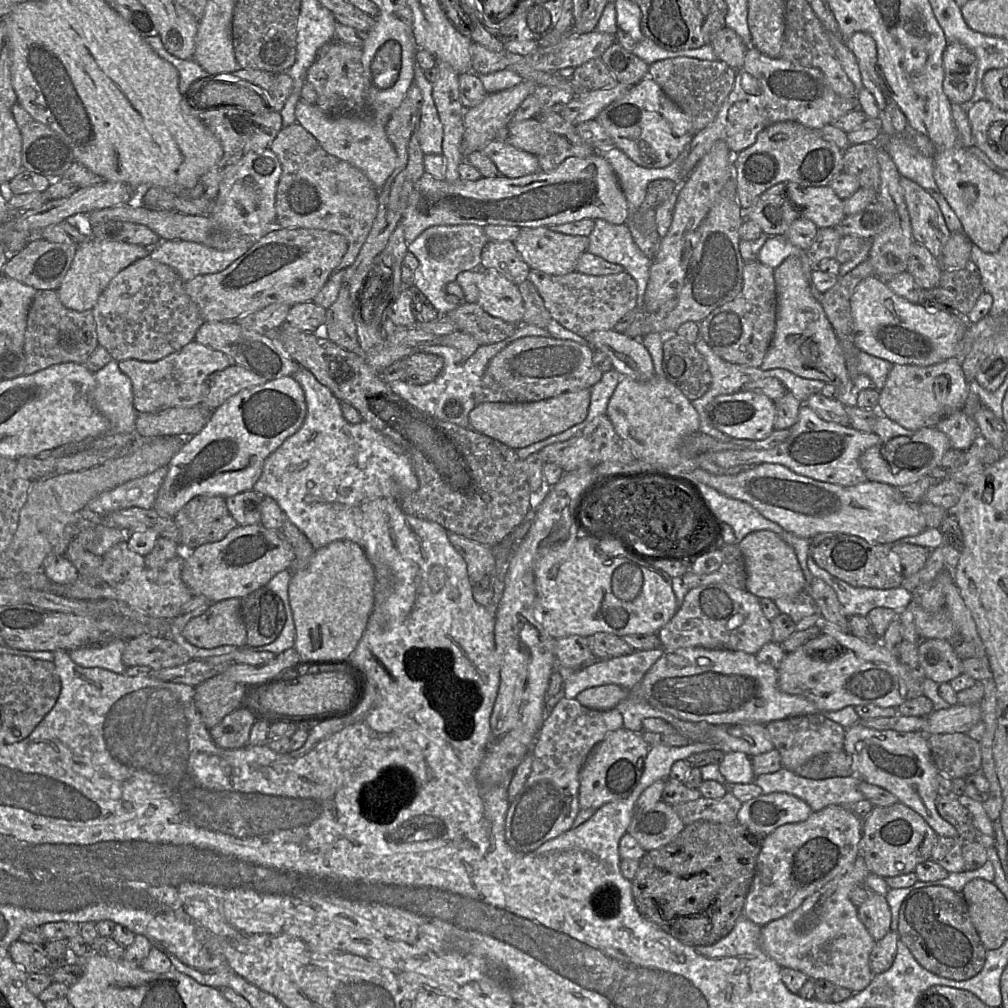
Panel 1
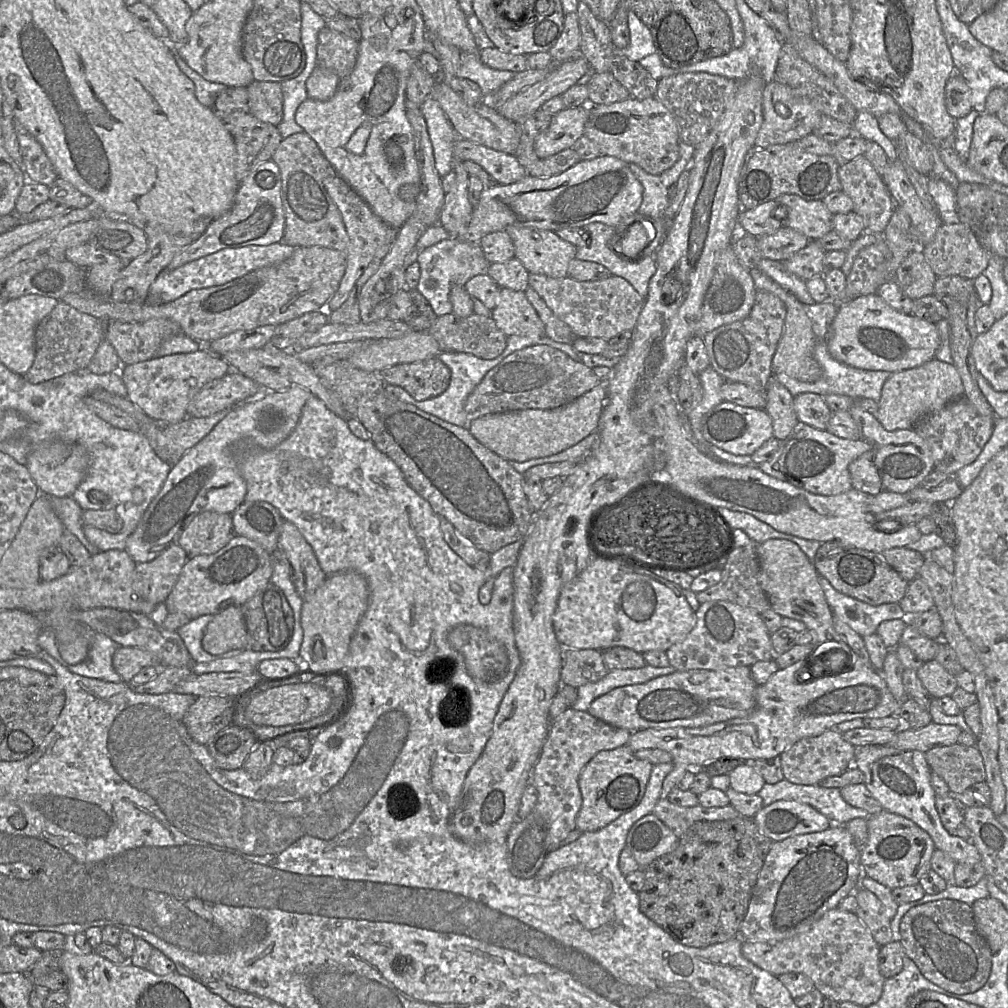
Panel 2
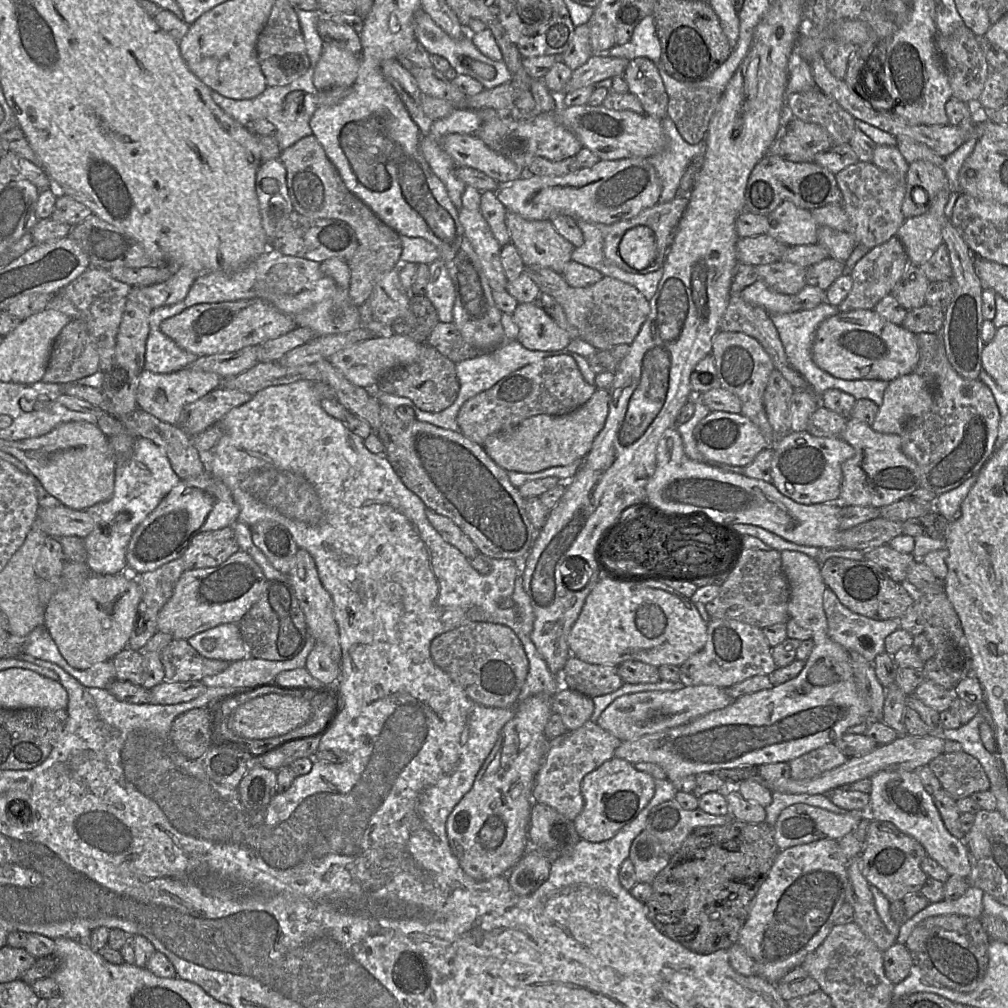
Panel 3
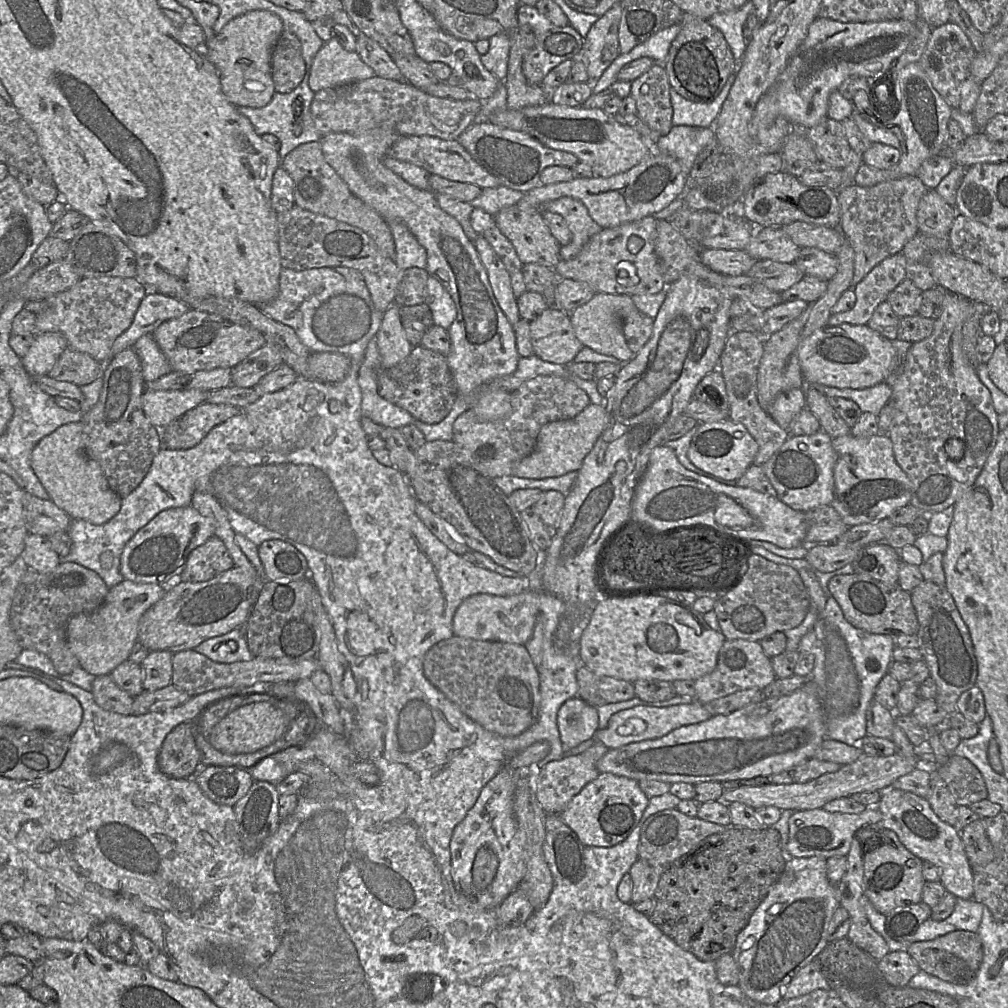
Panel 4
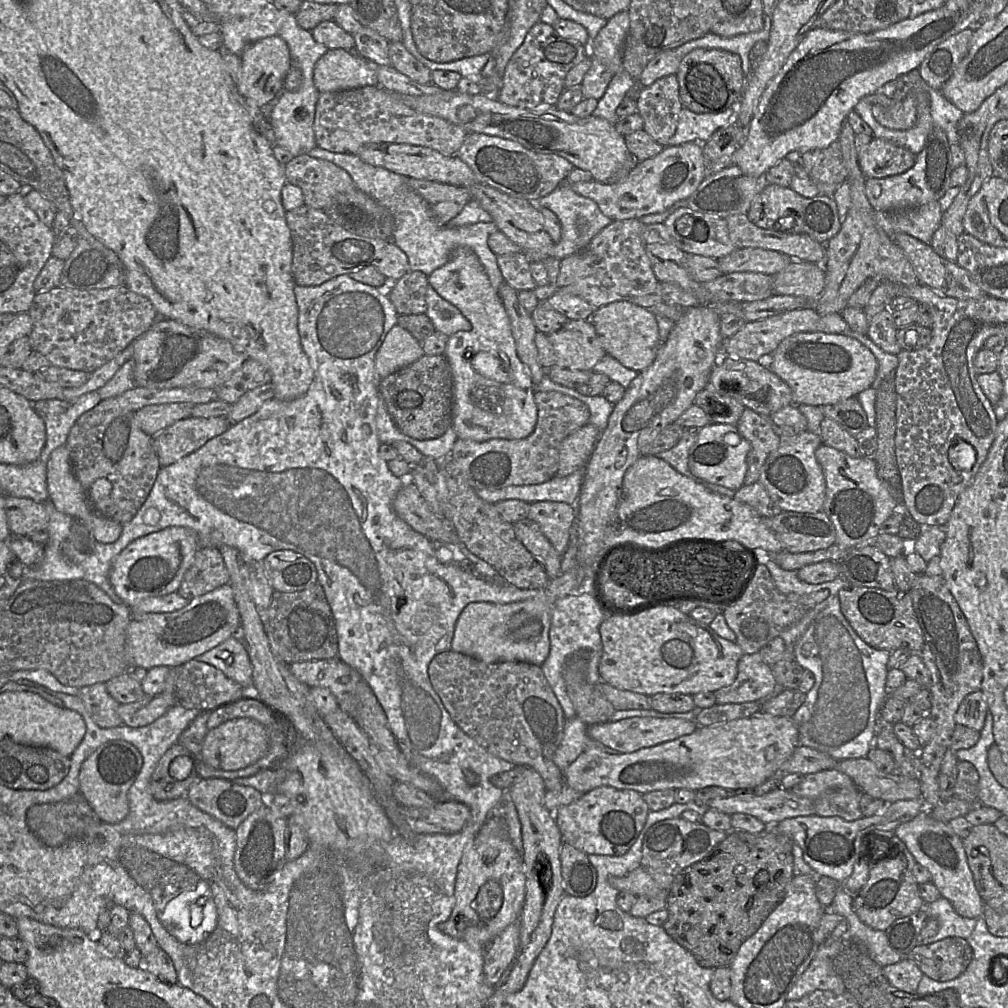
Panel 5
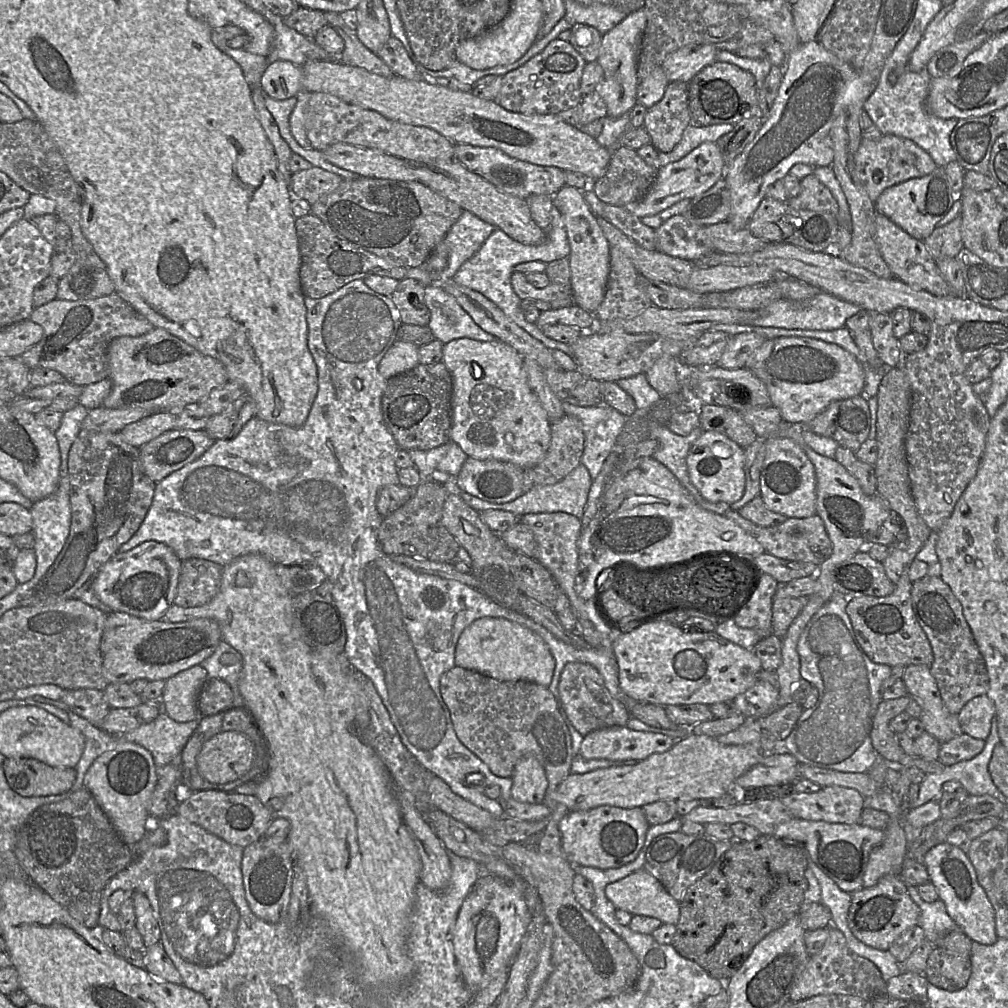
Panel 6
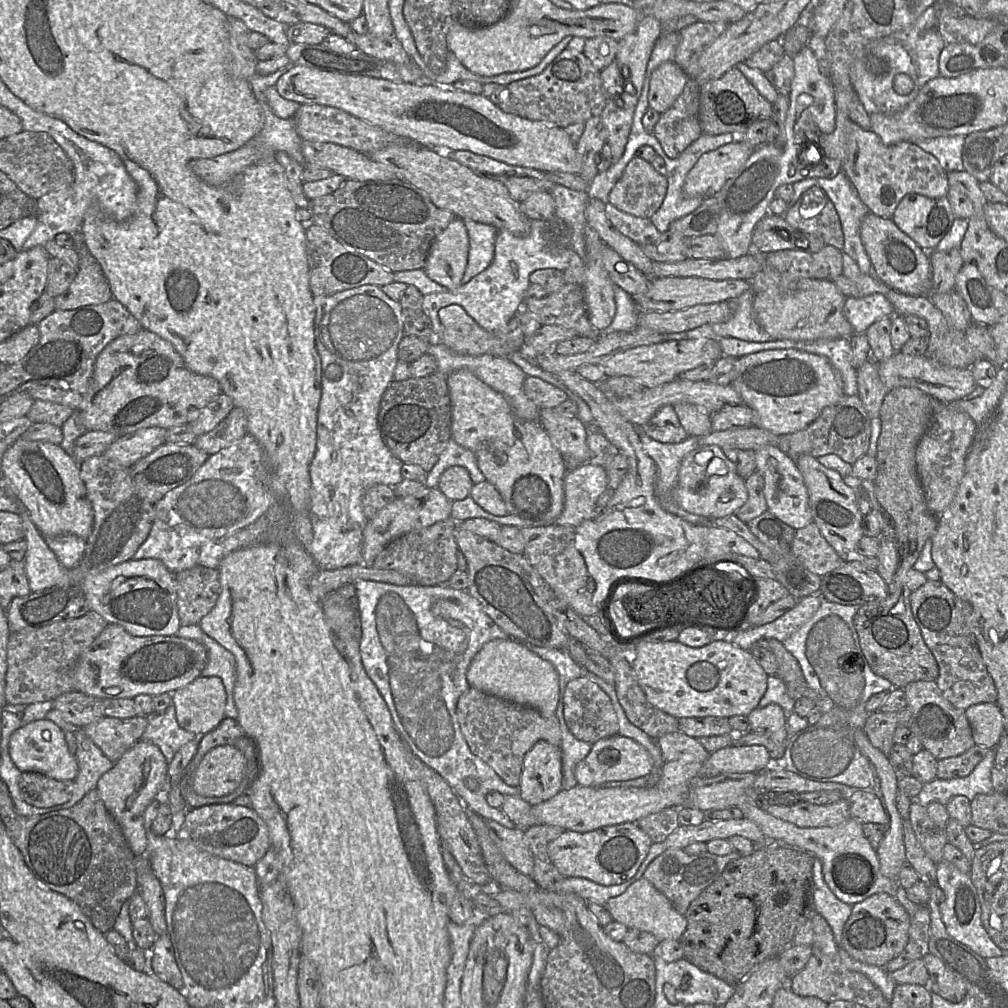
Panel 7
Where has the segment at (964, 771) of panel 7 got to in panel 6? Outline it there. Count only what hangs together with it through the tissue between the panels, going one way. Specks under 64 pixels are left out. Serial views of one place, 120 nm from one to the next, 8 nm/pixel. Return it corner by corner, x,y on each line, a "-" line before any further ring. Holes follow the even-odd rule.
966,733
940,744
938,760
944,766
952,766
970,760
982,752
985,741
971,737

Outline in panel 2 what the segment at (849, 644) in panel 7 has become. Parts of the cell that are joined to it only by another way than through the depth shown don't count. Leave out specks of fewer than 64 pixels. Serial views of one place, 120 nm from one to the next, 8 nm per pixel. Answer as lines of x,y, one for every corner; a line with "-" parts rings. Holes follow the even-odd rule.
818,576
826,602
833,616
849,625
861,637
877,632
879,624
885,620
906,618
900,603
869,605
837,591
823,576

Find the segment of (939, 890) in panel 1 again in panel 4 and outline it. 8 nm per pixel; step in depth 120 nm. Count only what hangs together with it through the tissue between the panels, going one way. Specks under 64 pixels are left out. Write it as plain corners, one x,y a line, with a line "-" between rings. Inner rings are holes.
957,930
929,941
913,942
908,954
917,962
920,970
942,981
967,985
976,976
983,958
981,940
976,932

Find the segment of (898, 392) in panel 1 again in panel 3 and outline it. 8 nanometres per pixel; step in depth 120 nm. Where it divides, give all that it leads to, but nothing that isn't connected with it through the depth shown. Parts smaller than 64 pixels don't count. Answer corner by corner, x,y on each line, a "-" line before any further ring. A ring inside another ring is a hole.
912,372
892,380
884,392
872,428
880,433
899,434
912,417
927,411
933,400
931,384

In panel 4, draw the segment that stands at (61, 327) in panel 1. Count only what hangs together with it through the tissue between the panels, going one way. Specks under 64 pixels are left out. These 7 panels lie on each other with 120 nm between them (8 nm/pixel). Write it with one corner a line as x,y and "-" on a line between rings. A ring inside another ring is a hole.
67,346
48,375
53,379
71,382
81,387
93,382
102,372
101,362
89,354

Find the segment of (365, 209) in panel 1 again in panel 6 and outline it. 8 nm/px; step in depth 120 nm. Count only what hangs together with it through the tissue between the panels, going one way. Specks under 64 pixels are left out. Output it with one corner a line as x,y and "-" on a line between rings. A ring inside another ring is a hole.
312,166
293,173
289,180
289,187
294,197
305,199
312,205
322,196
337,188
342,179
336,173

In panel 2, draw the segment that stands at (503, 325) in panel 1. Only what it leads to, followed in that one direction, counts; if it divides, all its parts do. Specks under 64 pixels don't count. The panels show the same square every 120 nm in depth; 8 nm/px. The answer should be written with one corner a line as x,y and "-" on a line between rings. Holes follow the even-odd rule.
453,312
439,316
429,333
438,342
442,352
469,353
486,360
497,358
504,351
508,338
490,315
475,312
468,317
460,317

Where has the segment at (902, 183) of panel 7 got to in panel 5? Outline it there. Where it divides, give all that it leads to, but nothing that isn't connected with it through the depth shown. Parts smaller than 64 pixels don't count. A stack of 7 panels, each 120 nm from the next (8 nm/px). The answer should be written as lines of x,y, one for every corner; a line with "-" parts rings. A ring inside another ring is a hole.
873,138
858,158
866,179
881,179
909,170
915,164
916,155
890,141

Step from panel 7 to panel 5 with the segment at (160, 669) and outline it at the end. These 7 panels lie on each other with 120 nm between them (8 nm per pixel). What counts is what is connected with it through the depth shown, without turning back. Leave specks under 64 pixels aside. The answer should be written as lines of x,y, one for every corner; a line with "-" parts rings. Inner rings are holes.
225,584
196,597
182,609
170,613
133,613
126,631
125,662
127,670
141,667
146,670
155,666
176,667
214,648
239,631
240,614
230,584

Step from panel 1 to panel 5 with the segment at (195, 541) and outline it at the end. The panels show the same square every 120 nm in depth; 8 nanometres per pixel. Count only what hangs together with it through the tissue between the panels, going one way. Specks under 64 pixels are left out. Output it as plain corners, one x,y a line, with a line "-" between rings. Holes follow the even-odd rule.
215,547
198,548
177,593
188,601
229,583
221,552

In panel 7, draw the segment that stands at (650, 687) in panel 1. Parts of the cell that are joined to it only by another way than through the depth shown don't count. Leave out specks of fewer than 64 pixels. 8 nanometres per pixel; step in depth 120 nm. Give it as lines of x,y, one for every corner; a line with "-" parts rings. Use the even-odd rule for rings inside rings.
616,734
593,743
589,753
577,763
574,776
577,785
597,787
608,782
636,779
649,774
652,769
651,755
642,745

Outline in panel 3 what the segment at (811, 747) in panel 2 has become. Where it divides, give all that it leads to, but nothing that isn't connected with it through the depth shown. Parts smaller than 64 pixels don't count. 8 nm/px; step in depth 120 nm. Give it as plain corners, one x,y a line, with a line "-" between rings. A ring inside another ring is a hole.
829,743
788,762
790,778
793,780
811,779
847,761
848,758
838,750
835,744

